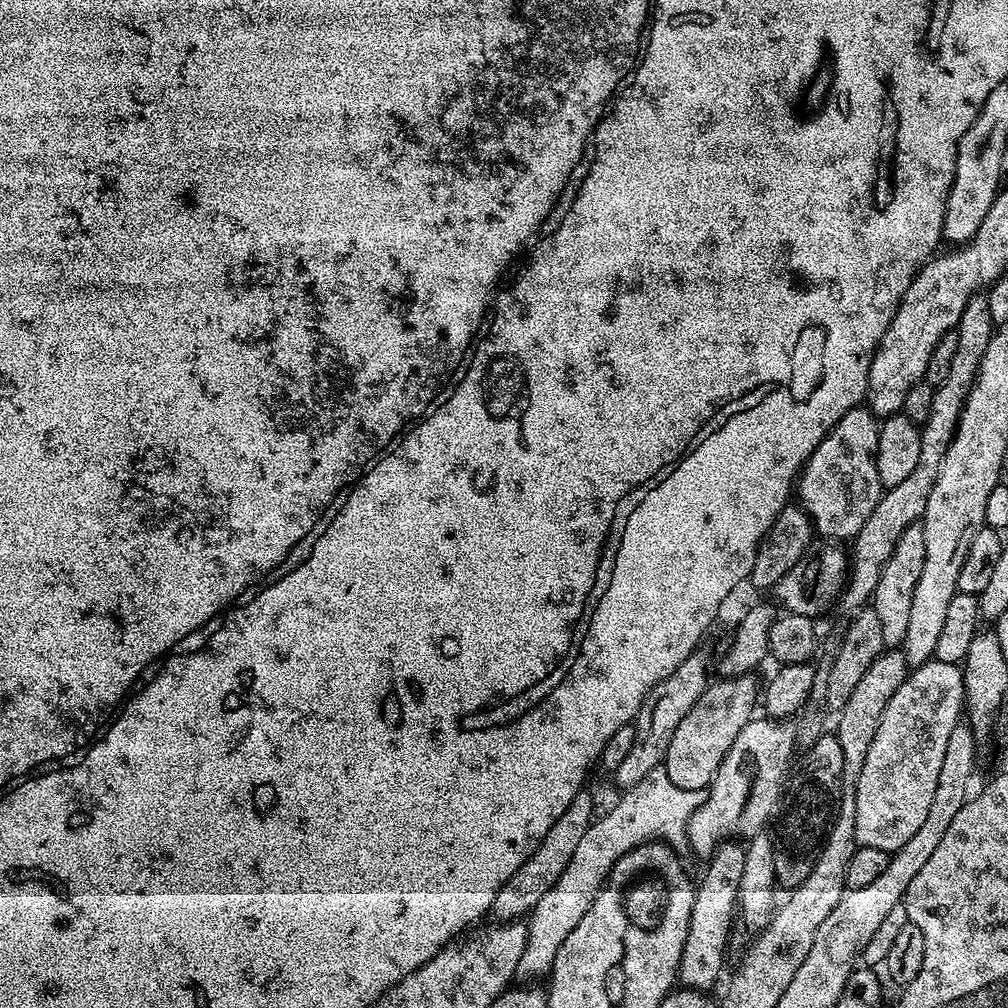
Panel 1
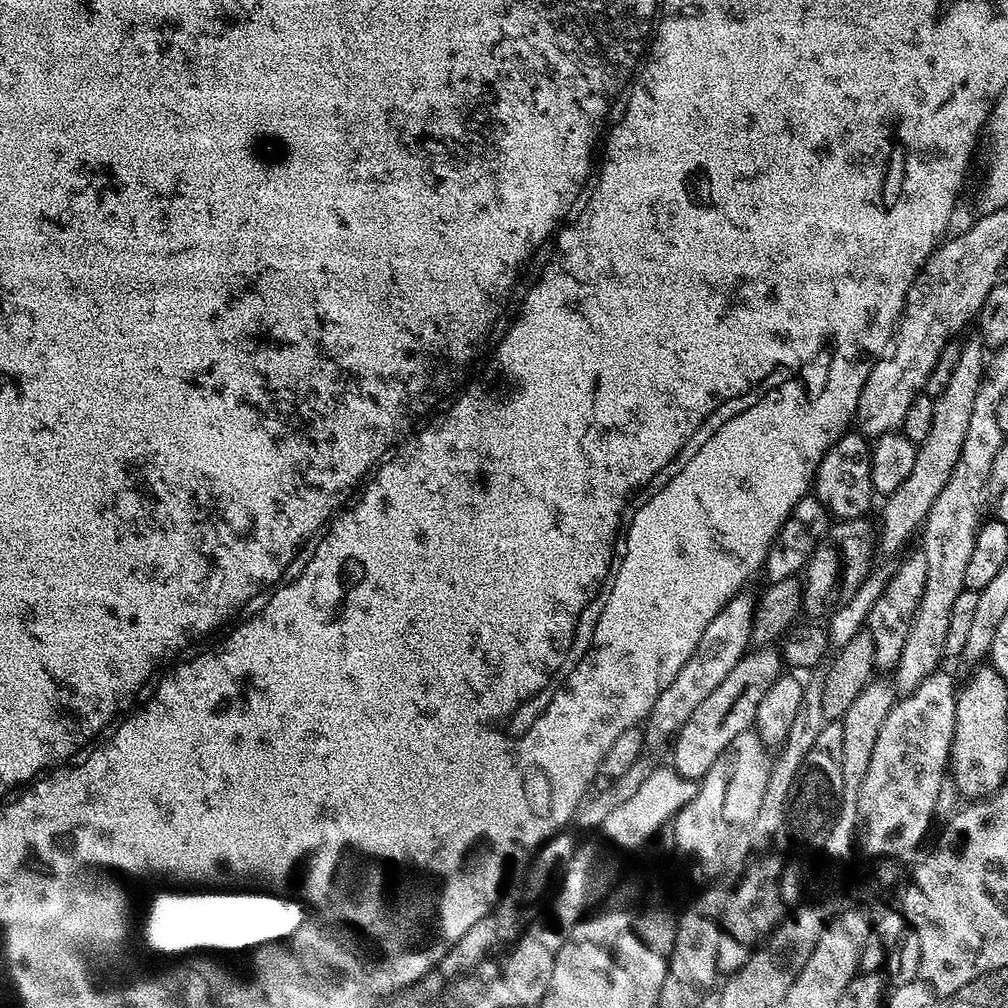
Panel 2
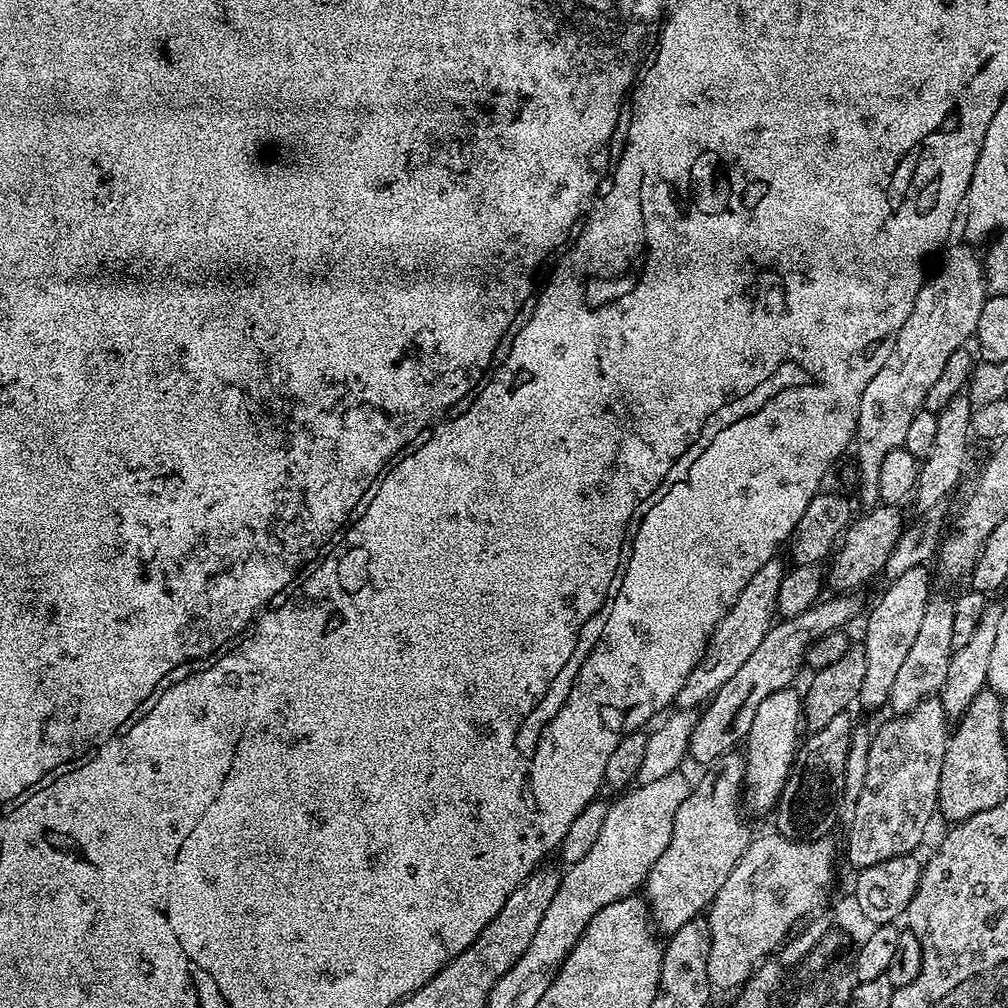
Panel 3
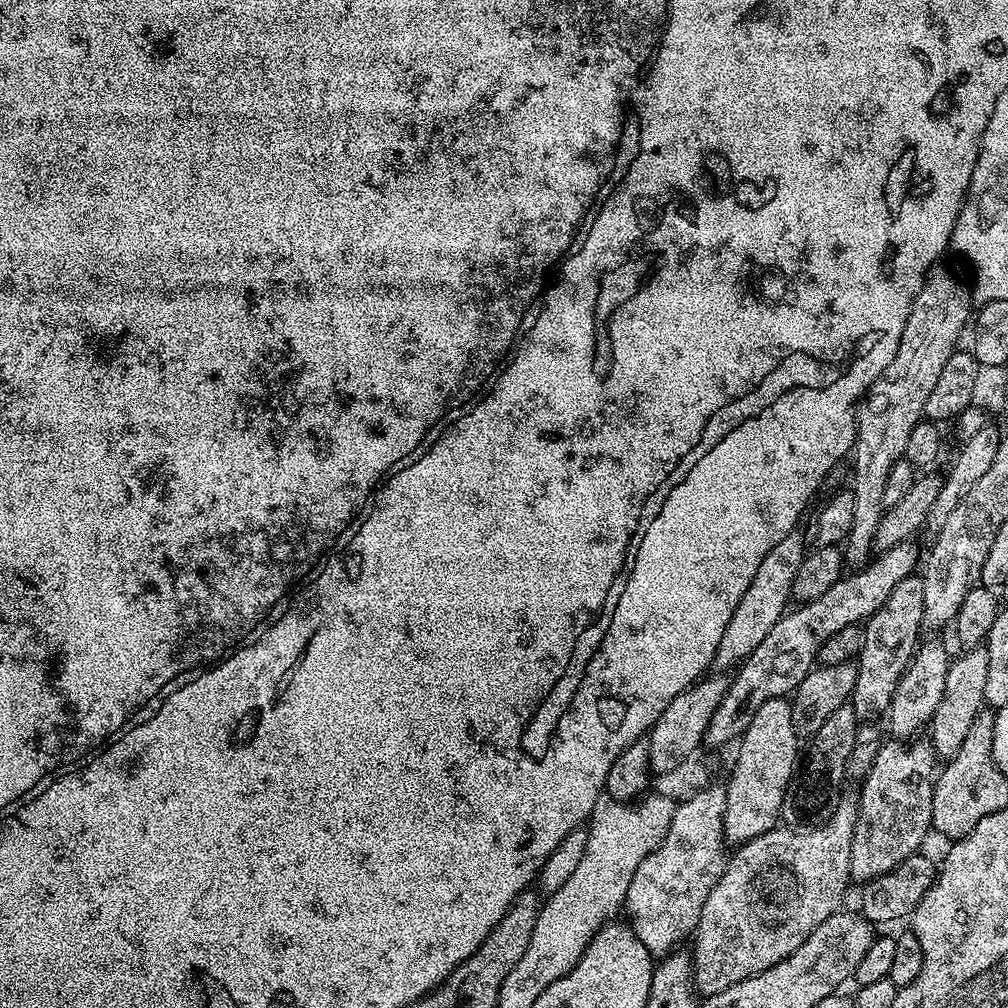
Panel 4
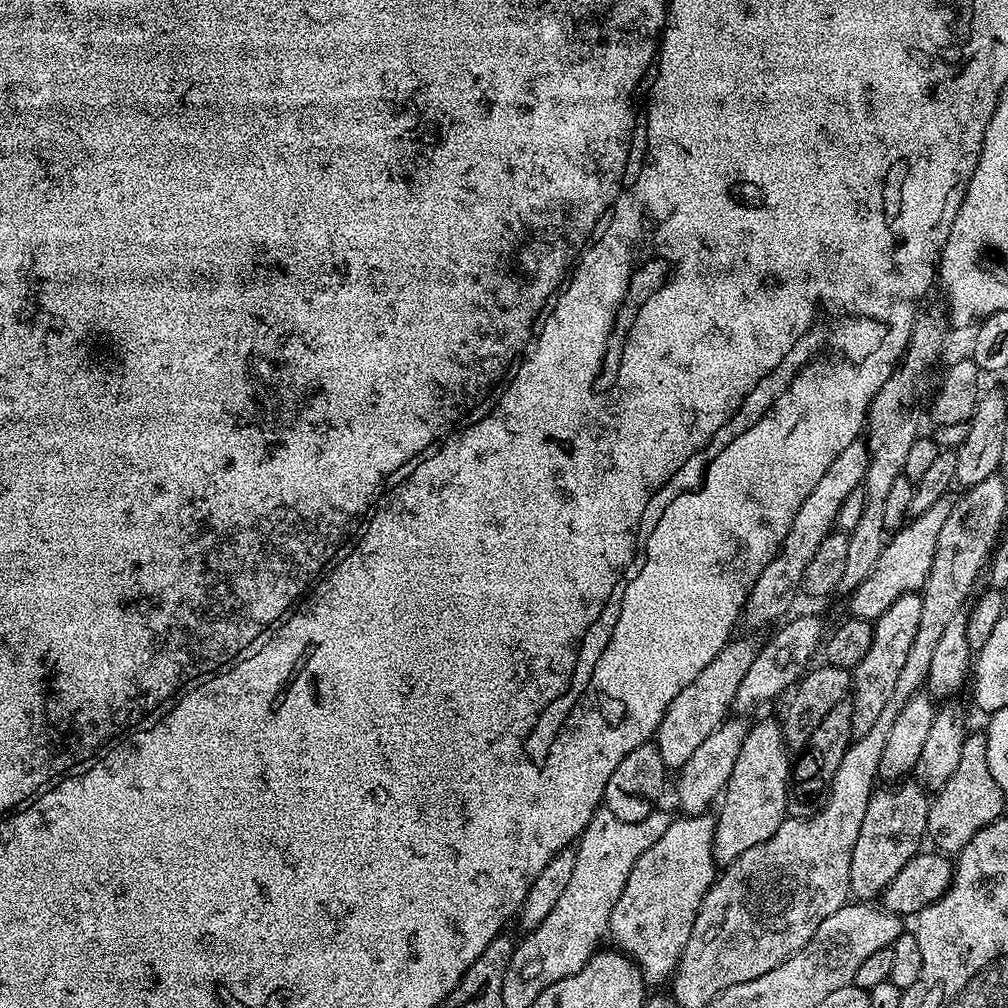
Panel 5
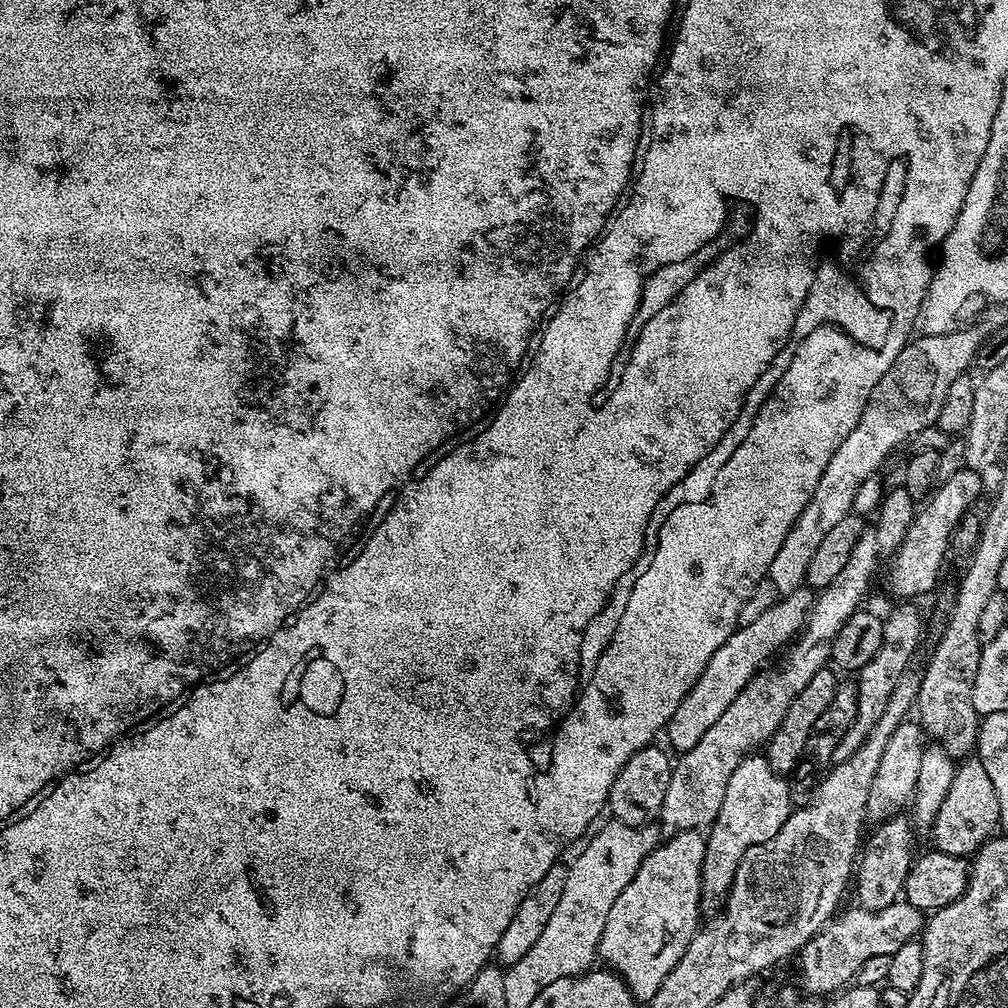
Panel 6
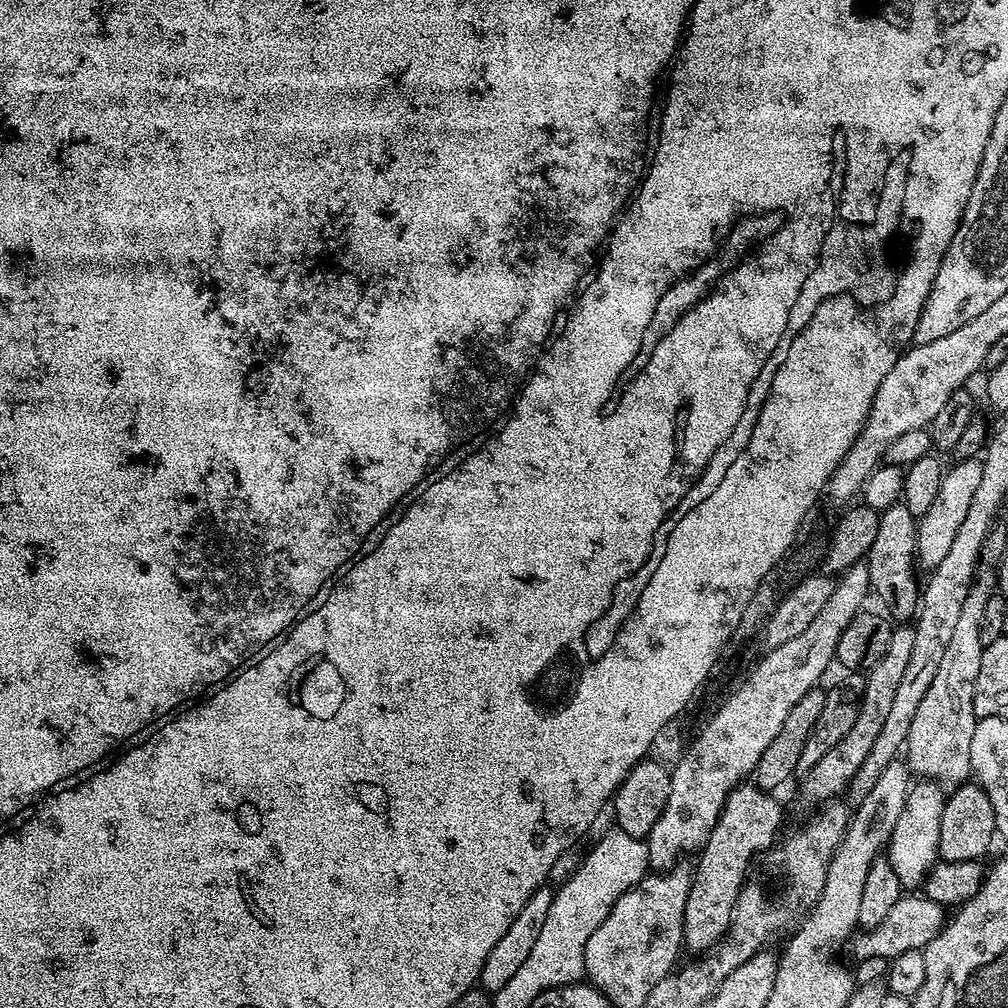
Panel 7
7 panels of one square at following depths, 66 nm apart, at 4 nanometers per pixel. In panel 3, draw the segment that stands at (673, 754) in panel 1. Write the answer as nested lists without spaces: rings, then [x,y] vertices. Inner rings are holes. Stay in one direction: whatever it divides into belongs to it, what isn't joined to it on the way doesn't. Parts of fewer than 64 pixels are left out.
[[[832,594],[829,600],[827,598],[821,599],[813,604],[810,610],[806,610],[794,618],[789,620],[781,619],[779,622],[773,623],[771,630],[766,634],[766,638],[762,638],[758,650],[754,650],[754,654],[750,654],[749,660],[730,677],[730,682],[723,684],[714,693],[712,699],[703,705],[702,711],[704,713],[701,711],[697,715],[696,725],[690,734],[689,757],[693,761],[696,759],[700,766],[707,766],[719,760],[728,751],[735,749],[747,737],[750,730],[750,722],[754,722],[754,710],[758,710],[758,705],[765,698],[770,698],[770,694],[774,694],[774,690],[793,687],[794,681],[792,679],[799,674],[800,668],[803,669],[805,667],[804,655],[808,647],[818,638],[848,626],[844,624],[850,623],[859,614],[860,600],[856,596],[858,595]]]

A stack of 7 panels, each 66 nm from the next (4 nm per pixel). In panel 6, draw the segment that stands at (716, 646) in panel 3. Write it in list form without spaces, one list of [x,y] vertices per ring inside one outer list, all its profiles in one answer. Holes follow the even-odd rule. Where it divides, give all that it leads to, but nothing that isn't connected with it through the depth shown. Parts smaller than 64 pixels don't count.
[[[965,326],[958,332],[941,336],[917,335],[908,341],[898,358],[894,358],[894,366],[890,366],[878,386],[874,386],[862,410],[862,418],[858,418],[858,426],[846,434],[846,442],[842,442],[842,446],[834,450],[834,458],[826,462],[826,470],[822,478],[818,478],[818,487],[810,502],[806,502],[806,510],[798,514],[790,534],[786,534],[786,542],[782,542],[782,550],[778,550],[774,562],[770,562],[767,579],[770,584],[772,580],[777,593],[793,592],[805,583],[810,558],[814,558],[826,533],[852,512],[858,486],[881,471],[884,459],[899,444],[907,445],[916,433],[935,425],[942,402],[946,402],[946,390],[969,371],[968,367],[973,367],[981,343],[982,335],[976,326]]]

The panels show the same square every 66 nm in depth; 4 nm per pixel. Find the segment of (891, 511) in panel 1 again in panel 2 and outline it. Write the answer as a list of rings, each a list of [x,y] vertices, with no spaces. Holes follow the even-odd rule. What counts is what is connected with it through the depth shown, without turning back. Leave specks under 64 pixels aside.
[[[973,338],[973,340],[963,341],[960,344],[954,374],[950,374],[950,382],[946,382],[946,390],[942,390],[942,394],[932,401],[934,422],[930,422],[930,434],[926,434],[926,438],[916,449],[911,473],[907,476],[906,482],[902,482],[902,486],[898,486],[898,490],[894,490],[894,494],[883,497],[881,504],[884,505],[880,508],[880,524],[878,520],[878,552],[879,555],[884,555],[881,557],[892,558],[895,552],[905,546],[910,536],[915,532],[917,535],[921,531],[924,519],[930,514],[930,506],[934,506],[934,498],[938,498],[938,494],[942,494],[942,486],[946,486],[954,466],[958,466],[958,454],[962,454],[962,442],[966,442],[966,430],[970,430],[970,414],[974,414],[974,398],[978,394],[980,383],[984,381],[985,367],[986,349],[983,340]]]

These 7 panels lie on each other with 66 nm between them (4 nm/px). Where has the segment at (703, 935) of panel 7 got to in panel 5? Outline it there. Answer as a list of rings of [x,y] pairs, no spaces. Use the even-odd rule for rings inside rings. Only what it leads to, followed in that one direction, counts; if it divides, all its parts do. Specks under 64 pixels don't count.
[[[760,720],[756,725],[753,723],[749,727],[746,738],[742,742],[742,750],[738,750],[734,770],[730,774],[728,784],[722,793],[722,799],[719,801],[720,813],[715,813],[714,816],[716,829],[714,830],[712,853],[717,865],[732,865],[743,852],[750,850],[750,846],[758,846],[766,842],[766,838],[773,836],[778,826],[782,826],[782,822],[788,816],[788,789],[790,787],[788,755],[790,755],[790,749],[784,743],[784,729],[777,721],[775,724],[772,720]]]

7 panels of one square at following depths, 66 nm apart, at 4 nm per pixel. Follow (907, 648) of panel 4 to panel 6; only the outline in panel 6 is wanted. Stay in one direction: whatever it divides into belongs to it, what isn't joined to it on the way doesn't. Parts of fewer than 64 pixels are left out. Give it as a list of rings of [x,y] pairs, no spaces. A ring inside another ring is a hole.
[[[915,603],[897,604],[900,605],[889,616],[883,617],[882,646],[878,646],[878,654],[874,654],[874,658],[870,658],[870,662],[866,662],[866,666],[862,666],[862,670],[855,677],[858,690],[858,714],[850,730],[846,730],[842,742],[838,742],[832,755],[833,761],[848,760],[854,754],[854,750],[858,750],[862,742],[866,742],[878,718],[882,718],[882,710],[886,710],[886,702],[890,702],[890,694],[894,694],[894,686],[898,686],[898,678],[902,678],[905,672],[913,667],[912,659],[915,658],[916,651],[920,648],[920,639],[924,636],[924,620],[920,617],[919,610],[912,605]]]

